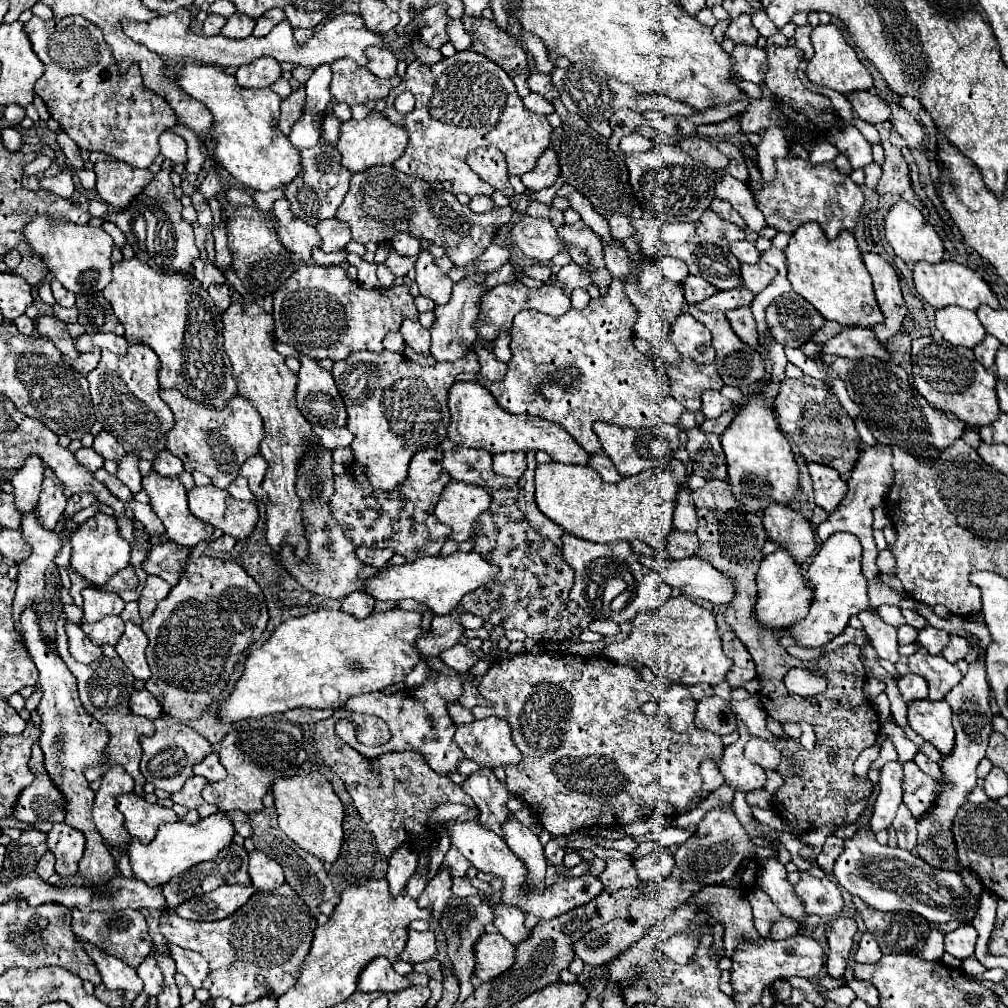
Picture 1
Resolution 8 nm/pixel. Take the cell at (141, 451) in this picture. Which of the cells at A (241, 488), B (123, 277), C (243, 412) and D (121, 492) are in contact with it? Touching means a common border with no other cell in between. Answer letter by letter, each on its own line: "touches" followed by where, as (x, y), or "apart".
A: apart
B: touches (157, 357)
C: touches (171, 413)
D: apart

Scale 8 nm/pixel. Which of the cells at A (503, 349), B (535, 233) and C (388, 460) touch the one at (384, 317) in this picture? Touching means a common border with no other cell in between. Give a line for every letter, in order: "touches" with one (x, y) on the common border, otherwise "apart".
A: apart
B: apart
C: touches (359, 351)

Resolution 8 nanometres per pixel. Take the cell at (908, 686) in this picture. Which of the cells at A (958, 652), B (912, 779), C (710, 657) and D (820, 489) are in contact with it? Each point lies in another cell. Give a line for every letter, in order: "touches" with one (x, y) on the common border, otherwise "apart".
A: apart
B: apart
C: apart
D: apart

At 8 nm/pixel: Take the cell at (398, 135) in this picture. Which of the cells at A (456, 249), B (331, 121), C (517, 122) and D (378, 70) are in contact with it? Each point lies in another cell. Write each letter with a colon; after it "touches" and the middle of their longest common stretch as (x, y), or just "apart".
A: touches (372, 167)
B: touches (339, 133)
C: touches (404, 130)
D: apart

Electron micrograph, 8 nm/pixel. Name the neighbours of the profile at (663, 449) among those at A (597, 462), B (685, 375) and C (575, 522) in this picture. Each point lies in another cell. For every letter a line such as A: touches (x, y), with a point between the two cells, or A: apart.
A: touches (612, 462)
B: apart
C: touches (647, 469)

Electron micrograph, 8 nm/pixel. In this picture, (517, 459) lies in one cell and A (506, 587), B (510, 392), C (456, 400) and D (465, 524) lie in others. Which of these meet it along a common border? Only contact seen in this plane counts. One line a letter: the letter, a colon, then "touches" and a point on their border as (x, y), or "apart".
A: touches (498, 473)
B: apart
C: touches (510, 451)
D: apart

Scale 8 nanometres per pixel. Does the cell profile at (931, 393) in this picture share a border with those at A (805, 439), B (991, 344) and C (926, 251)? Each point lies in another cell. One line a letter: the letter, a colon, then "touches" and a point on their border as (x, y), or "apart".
A: apart
B: touches (979, 361)
C: apart

